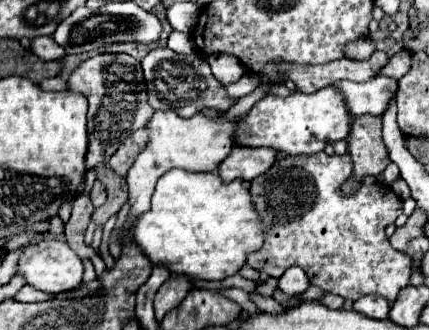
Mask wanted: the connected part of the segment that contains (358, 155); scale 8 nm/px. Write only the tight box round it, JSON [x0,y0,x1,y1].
[343,115,391,193]

